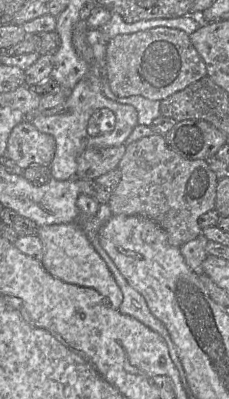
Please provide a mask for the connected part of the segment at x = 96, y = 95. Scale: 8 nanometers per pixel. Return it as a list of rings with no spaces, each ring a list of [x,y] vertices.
[[[100,31],[91,32],[94,62],[86,76],[76,84],[69,94],[65,110],[52,116],[36,116],[30,121],[40,132],[49,134],[55,139],[56,152],[50,170],[52,177],[59,181],[76,178],[77,157],[84,150],[122,145],[138,125],[138,114],[133,106],[119,104],[104,96],[101,69],[105,65],[108,43],[99,40]]]

